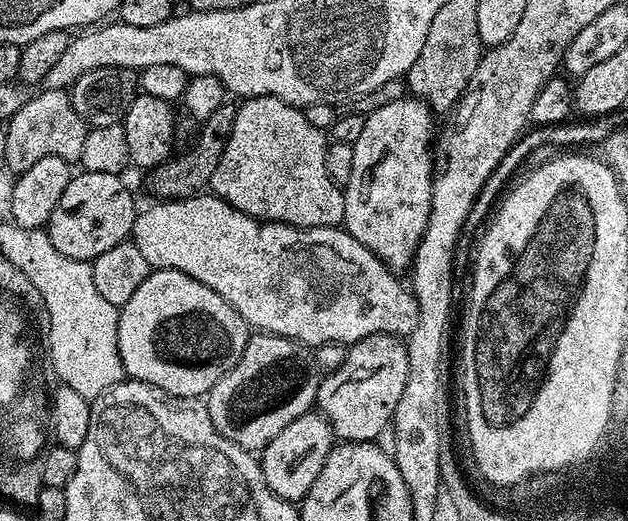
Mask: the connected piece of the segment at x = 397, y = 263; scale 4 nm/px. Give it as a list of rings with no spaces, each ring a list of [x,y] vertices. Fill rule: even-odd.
[[[404,98],[365,117],[364,129],[353,145],[353,175],[343,188],[345,214],[342,227],[388,268],[407,270],[414,261],[415,251],[419,249],[429,222],[431,185],[437,171],[433,159],[433,136],[431,140],[431,131],[435,128],[431,121],[433,113],[422,100]]]

